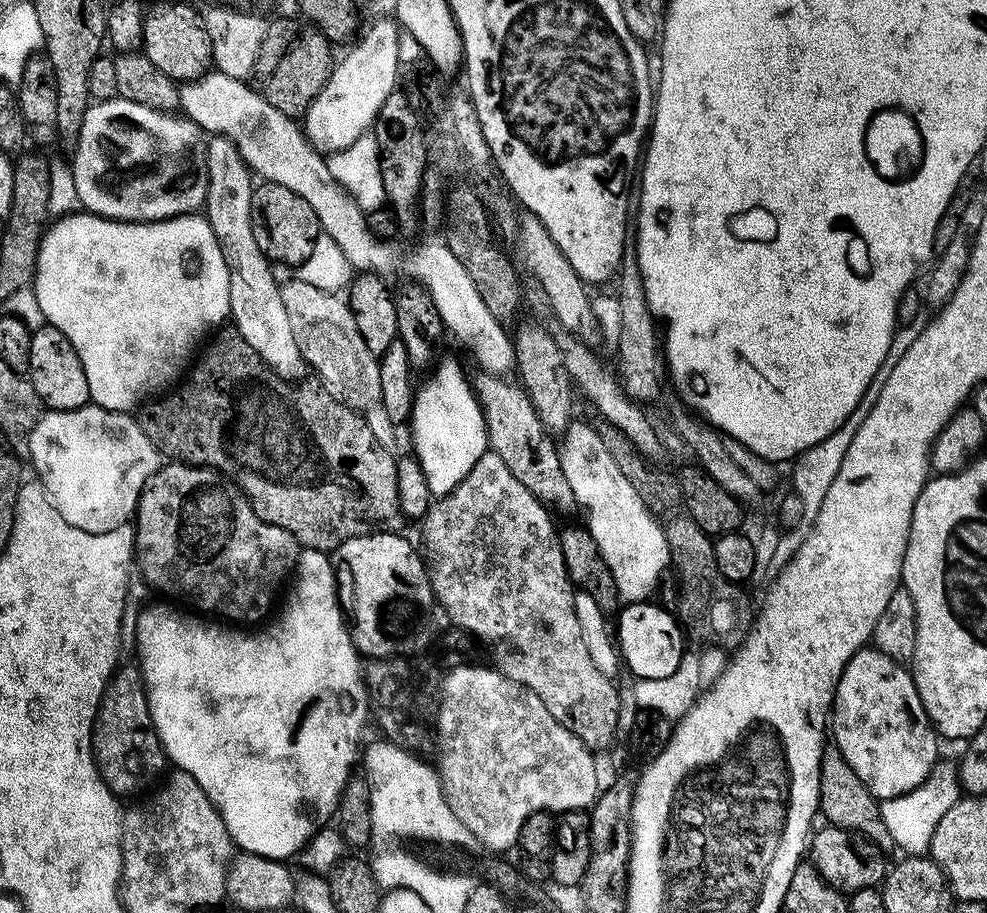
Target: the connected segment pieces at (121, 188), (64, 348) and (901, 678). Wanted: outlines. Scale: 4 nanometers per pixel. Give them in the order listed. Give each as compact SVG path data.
M93 102L88 105L88 109L79 113L78 121L80 126L76 130L76 138L72 146L72 160L70 167L73 172L74 182L81 201L89 208L98 208L101 212L119 214L122 217L170 217L173 213L182 213L199 205L204 198L204 154L205 149L200 148L200 144L187 132L183 123L154 114L150 110L140 108L131 102Z
M44 320L39 327L27 330L30 342L30 370L28 376L36 387L37 397L48 403L53 412L78 410L92 400L90 382L86 382L86 370L82 370L82 361L78 359L78 350L70 342L70 334L54 322Z
M876 654L856 664L844 691L838 740L844 743L847 763L873 797L893 800L925 784L942 751L939 739L911 671Z

